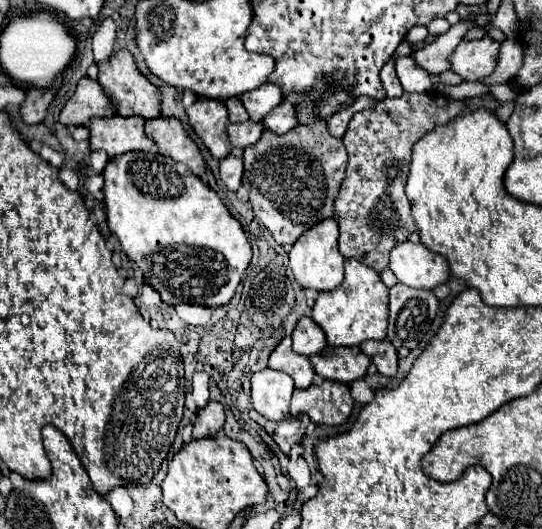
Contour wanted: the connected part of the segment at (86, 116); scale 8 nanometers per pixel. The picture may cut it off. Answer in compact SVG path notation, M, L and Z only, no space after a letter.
M82 77L78 81L76 93L68 99L64 109L60 111L60 123L68 127L72 125L78 127L88 125L92 117L114 117L114 115L116 107L106 97L100 83L90 77Z

